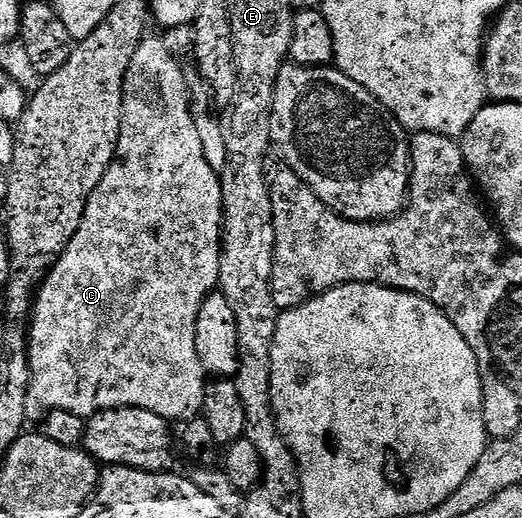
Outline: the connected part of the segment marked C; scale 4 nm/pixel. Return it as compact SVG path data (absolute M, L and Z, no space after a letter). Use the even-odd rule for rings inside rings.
M145 38L140 47L134 53L134 61L130 61L130 69L124 78L124 96L122 97L122 125L120 126L120 136L118 137L118 145L116 146L116 160L110 165L110 169L106 169L106 173L102 177L102 181L98 185L98 189L94 189L94 193L89 197L86 205L86 213L82 217L82 221L78 225L78 233L74 233L74 237L70 241L70 245L61 255L58 256L56 264L52 266L48 276L44 278L44 282L40 284L36 298L32 304L32 312L30 314L30 322L28 325L28 365L29 365L29 389L28 401L34 408L41 407L44 411L65 411L68 415L84 415L83 417L91 417L97 415L100 411L120 410L123 407L133 407L134 409L146 409L158 413L158 417L169 421L187 420L189 417L195 416L197 412L203 408L204 397L206 394L206 372L204 366L198 361L198 353L194 345L194 329L196 328L196 314L198 309L203 305L205 299L217 290L220 282L220 241L222 238L222 224L224 222L224 203L222 201L222 193L220 189L220 175L214 168L208 164L204 157L204 145L200 141L200 135L196 129L196 123L192 120L192 115L188 109L188 87L184 84L184 75L181 69L176 65L175 59L168 52L168 47L160 39Z

